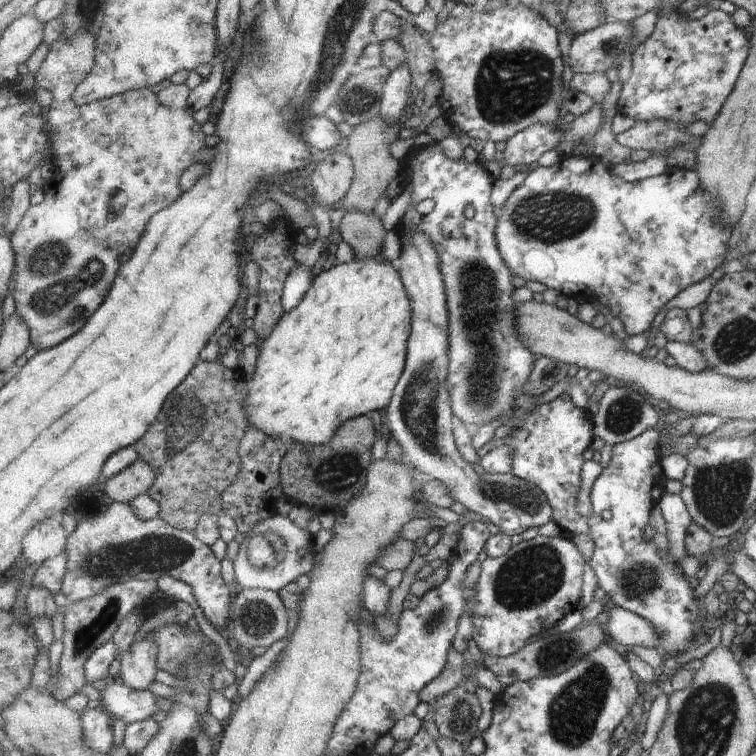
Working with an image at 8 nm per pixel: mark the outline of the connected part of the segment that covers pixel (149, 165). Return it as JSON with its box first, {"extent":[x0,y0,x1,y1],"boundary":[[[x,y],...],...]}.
{"extent":[13,31,206,351],"boundary":[[[80,31],[71,41],[65,41],[64,38],[55,42],[51,46],[50,54],[39,70],[37,81],[42,88],[50,90],[54,96],[54,102],[50,109],[50,124],[55,132],[55,143],[53,144],[52,168],[54,178],[52,184],[47,186],[48,200],[42,201],[39,205],[30,206],[24,218],[21,220],[17,230],[14,232],[13,247],[17,262],[15,272],[16,286],[13,296],[16,300],[16,312],[19,313],[21,319],[30,327],[31,339],[34,351],[45,351],[60,346],[62,342],[66,342],[68,338],[72,338],[74,334],[78,334],[88,320],[100,310],[100,306],[106,302],[114,282],[121,273],[122,265],[128,262],[134,254],[134,251],[141,244],[141,238],[149,228],[149,222],[161,210],[172,206],[185,192],[180,188],[180,178],[196,162],[196,154],[206,146],[204,144],[204,130],[202,124],[196,122],[193,111],[191,109],[172,110],[162,104],[159,95],[150,89],[140,89],[130,91],[109,99],[104,99],[89,105],[78,104],[75,98],[77,88],[86,80],[86,77],[93,71],[97,63],[97,36],[90,31]]]}

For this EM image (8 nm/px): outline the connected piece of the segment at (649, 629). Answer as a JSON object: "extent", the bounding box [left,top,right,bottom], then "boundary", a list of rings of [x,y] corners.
{"extent":[604,606,659,651],"boundary":[[[618,606],[608,612],[610,619],[604,625],[604,630],[613,644],[618,644],[625,651],[634,646],[659,650],[659,634],[650,622]]]}

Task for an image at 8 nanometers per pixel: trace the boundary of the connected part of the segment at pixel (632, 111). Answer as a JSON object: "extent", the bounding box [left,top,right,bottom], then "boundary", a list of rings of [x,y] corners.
{"extent":[617,8,748,124],"boundary":[[[714,8],[697,21],[692,21],[682,12],[660,17],[651,36],[640,43],[631,56],[632,75],[623,84],[617,101],[617,112],[636,121],[659,118],[686,124],[706,120],[712,124],[738,80],[747,59],[748,42],[744,31],[731,21],[731,16],[720,9]]]}

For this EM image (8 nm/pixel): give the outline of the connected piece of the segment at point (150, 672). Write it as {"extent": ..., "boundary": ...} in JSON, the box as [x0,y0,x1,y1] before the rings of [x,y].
{"extent":[119,636,159,691],"boundary":[[[146,636],[140,643],[134,643],[129,651],[123,654],[121,660],[121,672],[119,679],[124,684],[131,686],[135,691],[149,691],[152,688],[152,684],[156,682],[156,676],[158,676],[159,668],[159,646],[150,636]]]}

